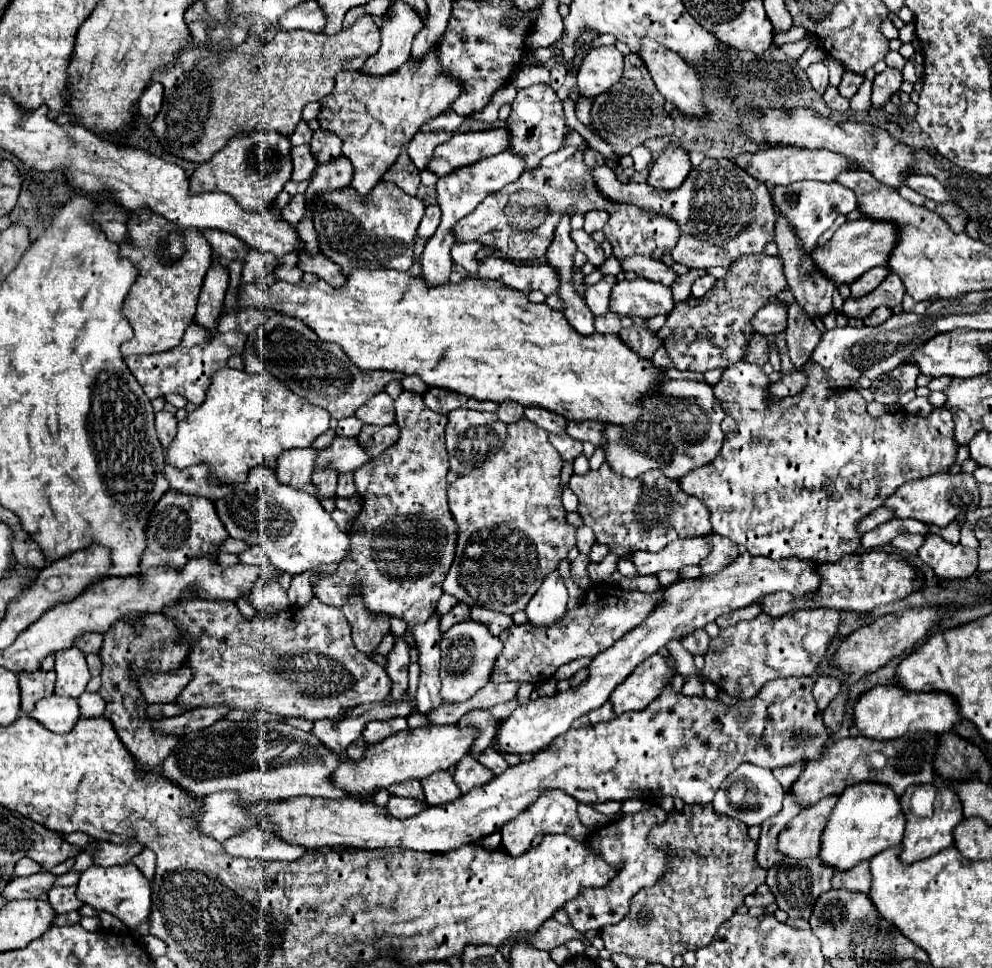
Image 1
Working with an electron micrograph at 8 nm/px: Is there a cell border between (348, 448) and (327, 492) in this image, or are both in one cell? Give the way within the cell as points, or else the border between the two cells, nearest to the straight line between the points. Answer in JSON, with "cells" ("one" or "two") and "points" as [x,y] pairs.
{"cells":"two","points":[[314,471],[317,471],[318,469],[326,465],[333,465],[334,469],[338,471],[338,474]]}

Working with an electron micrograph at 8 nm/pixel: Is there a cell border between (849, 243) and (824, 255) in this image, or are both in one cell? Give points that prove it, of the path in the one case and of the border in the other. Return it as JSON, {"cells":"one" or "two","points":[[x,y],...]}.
{"cells":"one","points":[[827,257]]}

